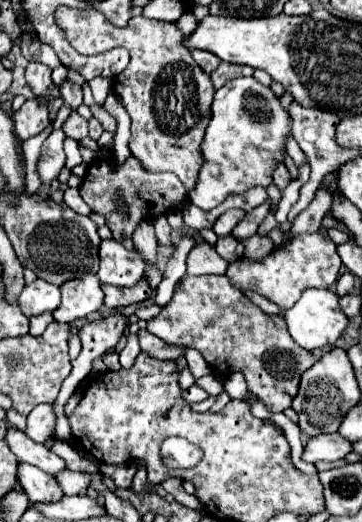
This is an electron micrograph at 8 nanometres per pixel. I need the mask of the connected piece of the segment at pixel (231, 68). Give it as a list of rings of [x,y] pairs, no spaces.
[[[222,61],[220,67],[210,75],[210,79],[212,79],[212,83],[214,83],[214,89],[220,89],[226,81],[232,81],[232,79],[236,79],[236,77],[252,76],[253,73],[254,69],[250,66]]]

